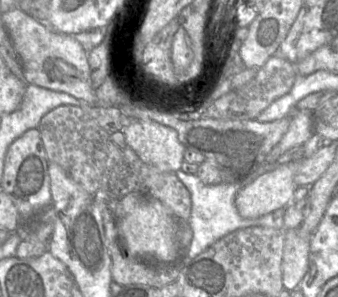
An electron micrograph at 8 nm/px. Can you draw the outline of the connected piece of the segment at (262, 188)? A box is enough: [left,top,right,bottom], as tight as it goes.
[235,161,299,219]

